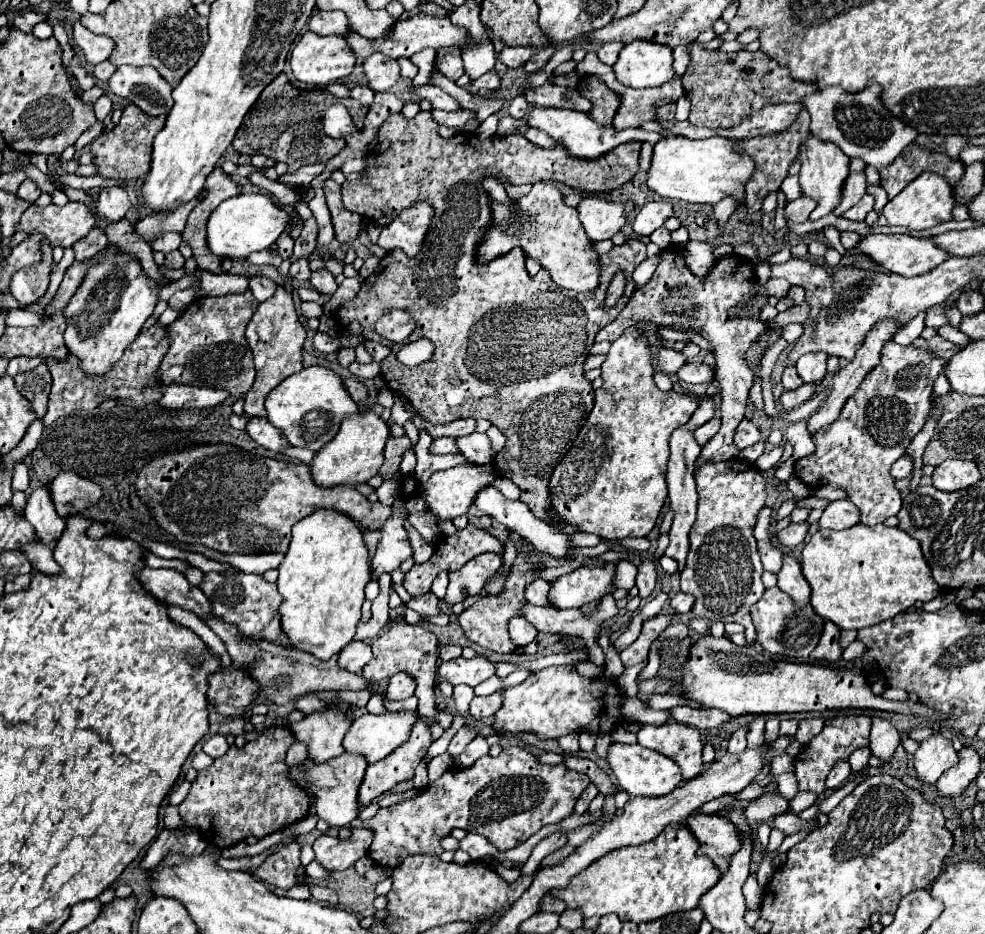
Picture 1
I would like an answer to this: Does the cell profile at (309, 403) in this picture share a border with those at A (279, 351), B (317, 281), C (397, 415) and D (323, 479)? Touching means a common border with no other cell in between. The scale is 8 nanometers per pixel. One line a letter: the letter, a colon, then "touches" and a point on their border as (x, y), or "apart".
A: touches (276, 386)
B: apart
C: apart
D: touches (338, 428)

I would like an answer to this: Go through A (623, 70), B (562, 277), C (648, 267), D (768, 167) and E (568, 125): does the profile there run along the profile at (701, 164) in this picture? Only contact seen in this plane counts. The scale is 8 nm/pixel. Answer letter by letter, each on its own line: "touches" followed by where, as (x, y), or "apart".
A: apart
B: apart
C: apart
D: touches (753, 171)
E: touches (658, 140)

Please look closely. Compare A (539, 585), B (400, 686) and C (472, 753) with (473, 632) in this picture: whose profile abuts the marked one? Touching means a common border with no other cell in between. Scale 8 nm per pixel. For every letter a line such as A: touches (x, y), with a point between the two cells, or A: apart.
A: touches (525, 589)
B: apart
C: apart

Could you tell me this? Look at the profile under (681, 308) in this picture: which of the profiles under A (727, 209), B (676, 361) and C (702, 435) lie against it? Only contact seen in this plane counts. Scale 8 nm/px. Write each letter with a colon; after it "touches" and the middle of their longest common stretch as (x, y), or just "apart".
A: apart
B: apart
C: touches (714, 434)

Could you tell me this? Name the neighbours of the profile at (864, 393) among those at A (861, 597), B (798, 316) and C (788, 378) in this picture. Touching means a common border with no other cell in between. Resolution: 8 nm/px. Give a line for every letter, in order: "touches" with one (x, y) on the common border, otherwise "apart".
A: touches (871, 525)
B: apart
C: apart

